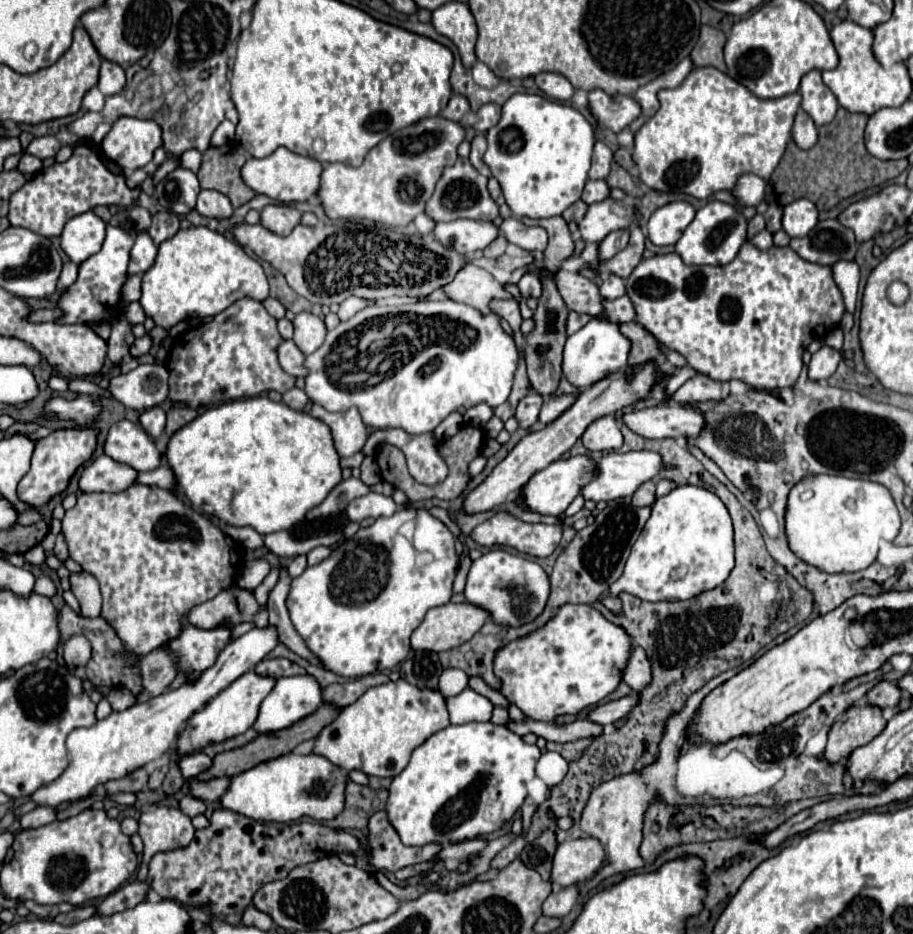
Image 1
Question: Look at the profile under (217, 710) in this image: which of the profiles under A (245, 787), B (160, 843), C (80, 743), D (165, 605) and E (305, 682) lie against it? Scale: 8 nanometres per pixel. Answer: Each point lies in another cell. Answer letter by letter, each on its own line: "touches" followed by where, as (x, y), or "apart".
A: apart
B: apart
C: touches (207, 702)
D: apart
E: touches (262, 701)

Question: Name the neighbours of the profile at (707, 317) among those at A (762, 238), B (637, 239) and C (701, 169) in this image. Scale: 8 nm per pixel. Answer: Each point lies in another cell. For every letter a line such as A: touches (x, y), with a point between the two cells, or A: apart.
A: touches (758, 247)
B: touches (634, 269)
C: apart

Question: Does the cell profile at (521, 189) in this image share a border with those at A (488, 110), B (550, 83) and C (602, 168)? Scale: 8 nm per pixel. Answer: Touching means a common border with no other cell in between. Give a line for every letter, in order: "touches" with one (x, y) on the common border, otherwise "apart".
A: touches (497, 122)
B: touches (551, 98)
C: touches (591, 158)

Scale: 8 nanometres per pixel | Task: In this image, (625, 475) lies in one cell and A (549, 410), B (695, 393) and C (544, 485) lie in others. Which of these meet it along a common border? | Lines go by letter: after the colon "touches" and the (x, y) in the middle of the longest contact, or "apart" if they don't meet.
A: apart
B: apart
C: touches (590, 479)

